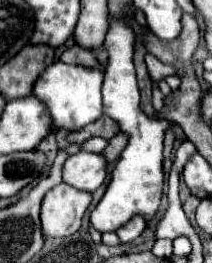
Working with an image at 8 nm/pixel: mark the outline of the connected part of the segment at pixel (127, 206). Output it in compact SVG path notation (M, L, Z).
M110 18L110 32L106 38L108 66L106 66L104 88L102 88L104 114L118 120L122 132L130 134L130 140L112 172L112 180L106 188L104 198L90 214L90 226L96 228L98 232L116 232L118 228L126 226L134 216L142 216L146 222L150 222L158 214L160 200L162 200L162 184L164 184L162 140L164 140L164 132L174 122L148 118L140 110L138 84L136 84L136 74L134 74L134 64L132 64L134 42L136 42L136 36L134 36L134 30L128 26L128 22Z

